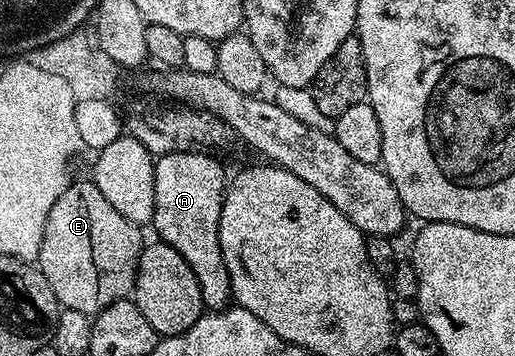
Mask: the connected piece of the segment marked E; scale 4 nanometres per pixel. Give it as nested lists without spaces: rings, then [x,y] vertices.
[[[69,182],[68,188],[58,197],[58,201],[54,201],[54,209],[50,209],[46,217],[38,260],[40,272],[46,281],[50,281],[50,289],[54,289],[54,297],[61,308],[94,317],[118,300],[129,298],[136,285],[140,252],[146,246],[146,239],[140,236],[140,231],[137,224],[126,221],[126,217],[122,217],[122,213],[118,213],[118,209],[114,209],[106,197],[102,197],[102,189],[98,189],[95,183]]]

